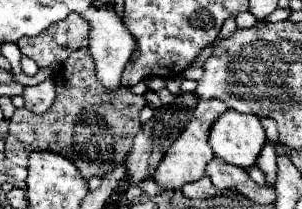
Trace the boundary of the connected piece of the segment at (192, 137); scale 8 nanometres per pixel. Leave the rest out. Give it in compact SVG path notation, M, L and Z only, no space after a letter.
M219 99L202 100L197 104L194 111L196 117L193 117L193 121L187 125L185 131L175 139L175 143L163 155L163 159L159 161L159 165L153 173L153 181L161 189L181 189L185 183L197 181L205 175L205 163L209 163L209 159L213 159L213 151L207 143L209 127L211 127L213 119L225 111L227 111L227 105Z

